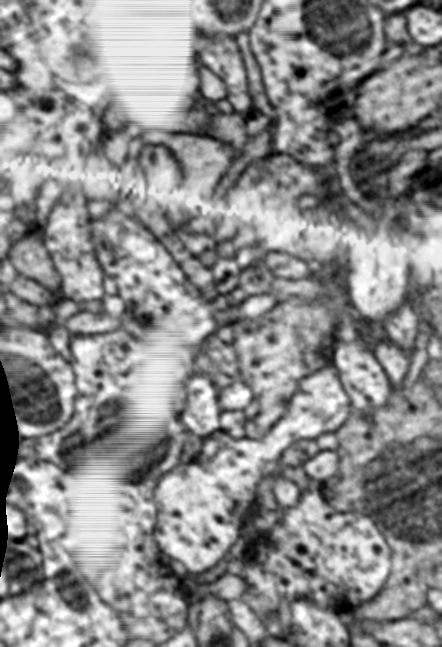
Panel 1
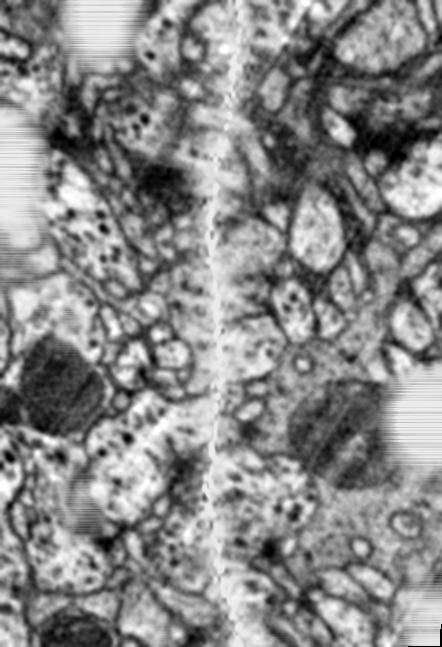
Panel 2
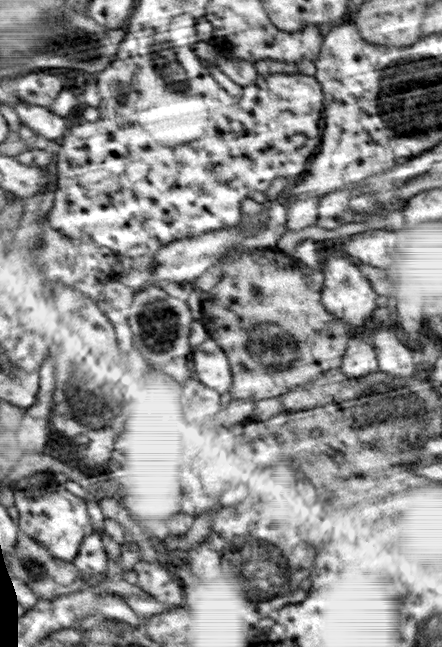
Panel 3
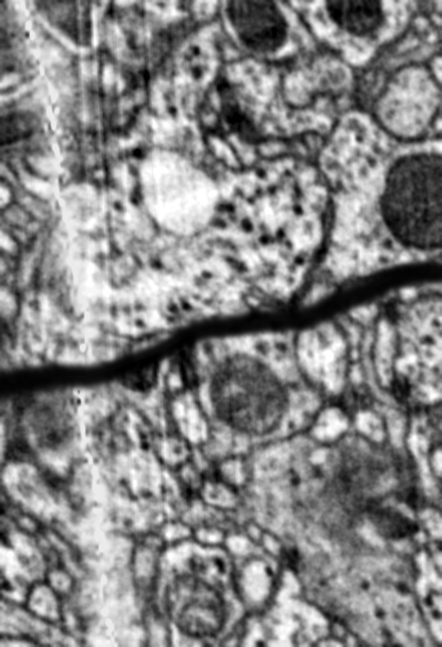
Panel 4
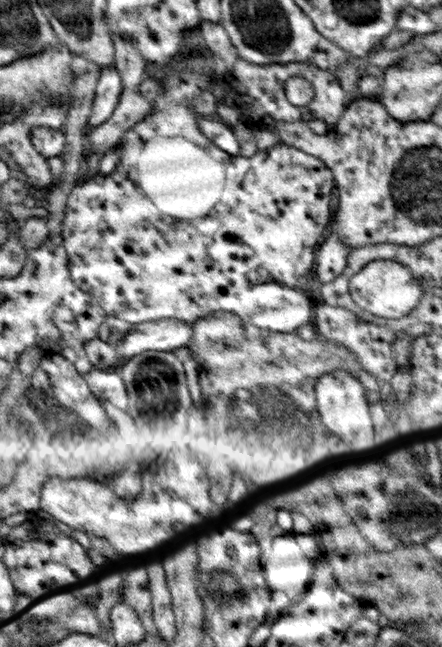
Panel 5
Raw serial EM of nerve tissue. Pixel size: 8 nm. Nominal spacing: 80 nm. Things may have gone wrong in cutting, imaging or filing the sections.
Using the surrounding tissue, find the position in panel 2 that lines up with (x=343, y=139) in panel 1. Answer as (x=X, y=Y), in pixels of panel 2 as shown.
(x=314, y=86)

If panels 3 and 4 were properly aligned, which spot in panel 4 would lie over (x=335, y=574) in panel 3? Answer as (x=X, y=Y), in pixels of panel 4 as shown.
(x=274, y=623)

